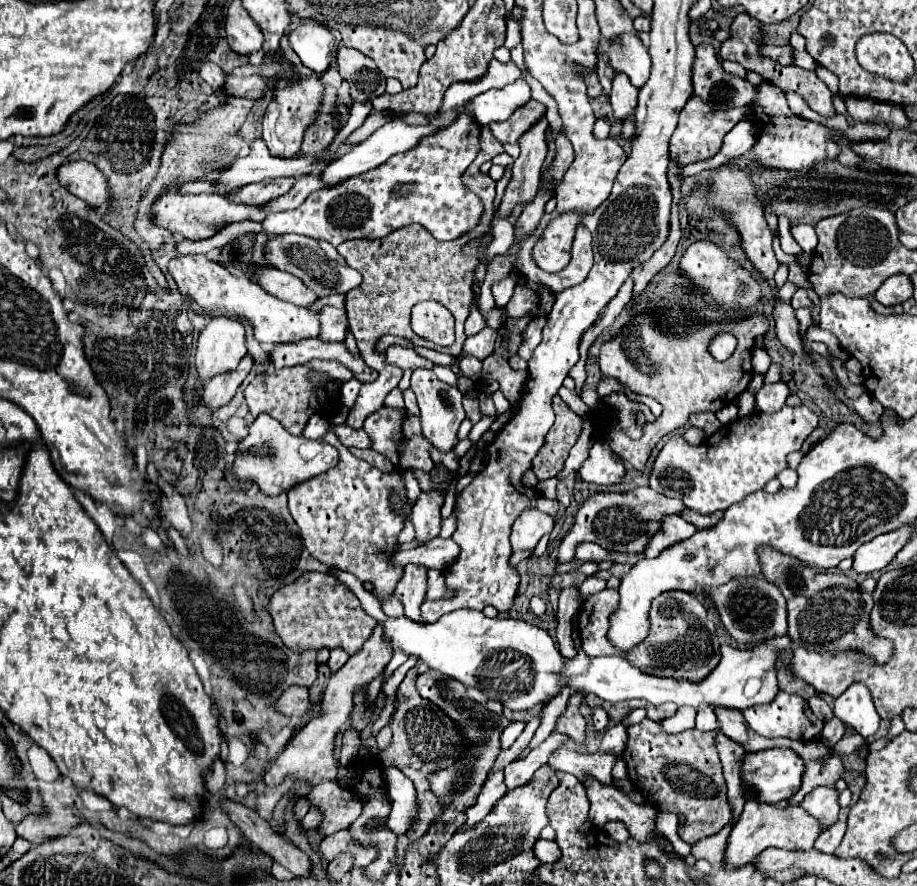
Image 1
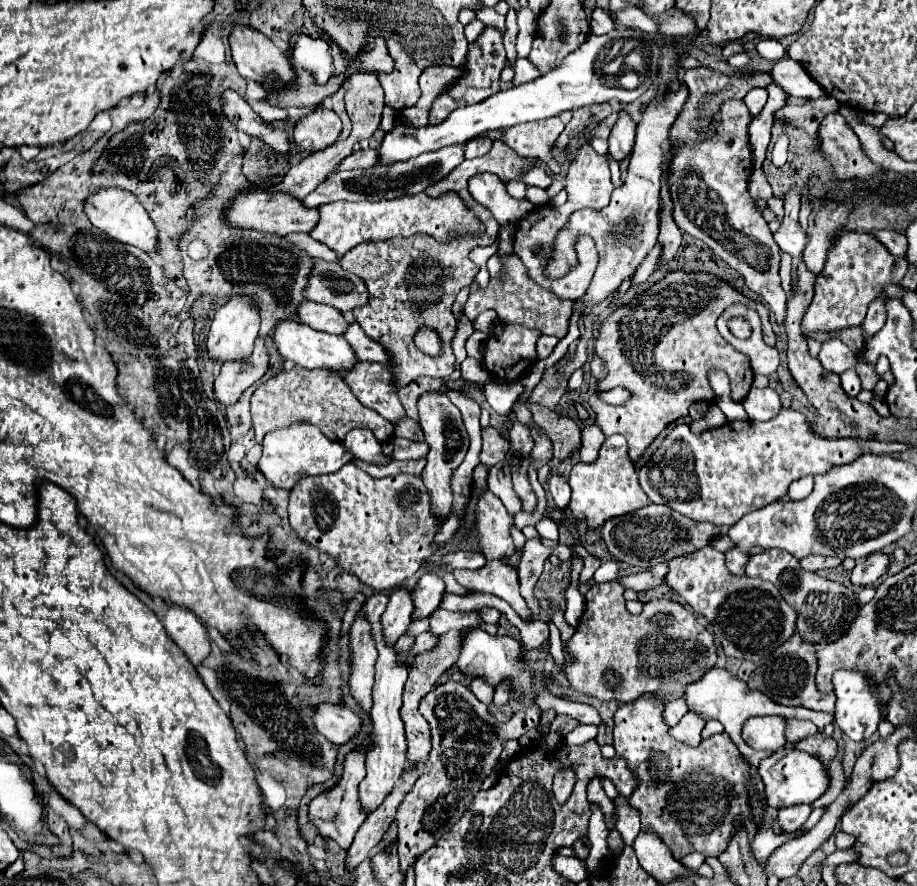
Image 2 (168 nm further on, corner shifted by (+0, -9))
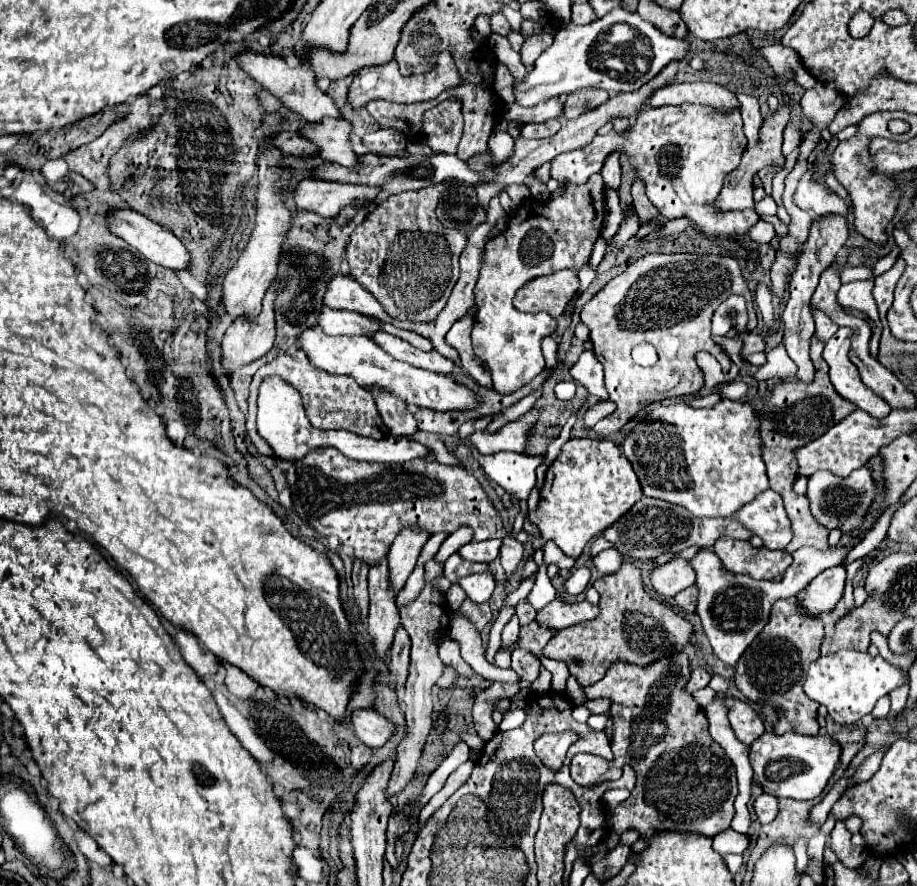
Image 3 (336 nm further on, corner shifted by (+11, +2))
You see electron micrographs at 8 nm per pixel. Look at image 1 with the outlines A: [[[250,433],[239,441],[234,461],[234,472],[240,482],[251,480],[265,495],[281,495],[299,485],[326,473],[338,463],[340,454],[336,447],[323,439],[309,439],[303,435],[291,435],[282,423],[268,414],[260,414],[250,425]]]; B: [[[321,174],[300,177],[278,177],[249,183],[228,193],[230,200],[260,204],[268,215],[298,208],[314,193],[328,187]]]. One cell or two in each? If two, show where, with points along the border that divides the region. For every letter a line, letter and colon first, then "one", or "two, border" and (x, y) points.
A: one
B: two, border (295, 178), (293, 185), (287, 192), (262, 205)

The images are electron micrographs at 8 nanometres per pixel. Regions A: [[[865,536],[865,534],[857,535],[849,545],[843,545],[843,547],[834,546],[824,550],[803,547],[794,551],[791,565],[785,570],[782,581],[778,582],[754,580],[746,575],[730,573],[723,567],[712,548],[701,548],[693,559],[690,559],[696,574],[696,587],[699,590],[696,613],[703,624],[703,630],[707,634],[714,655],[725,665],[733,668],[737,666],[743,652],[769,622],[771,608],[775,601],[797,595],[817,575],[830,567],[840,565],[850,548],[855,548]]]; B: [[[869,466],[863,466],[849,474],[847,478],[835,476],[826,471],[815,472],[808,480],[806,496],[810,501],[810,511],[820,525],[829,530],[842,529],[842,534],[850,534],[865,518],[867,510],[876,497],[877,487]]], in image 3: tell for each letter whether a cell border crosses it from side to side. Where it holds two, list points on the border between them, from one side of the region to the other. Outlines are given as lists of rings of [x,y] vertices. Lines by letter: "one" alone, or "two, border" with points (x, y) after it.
A: one
B: one

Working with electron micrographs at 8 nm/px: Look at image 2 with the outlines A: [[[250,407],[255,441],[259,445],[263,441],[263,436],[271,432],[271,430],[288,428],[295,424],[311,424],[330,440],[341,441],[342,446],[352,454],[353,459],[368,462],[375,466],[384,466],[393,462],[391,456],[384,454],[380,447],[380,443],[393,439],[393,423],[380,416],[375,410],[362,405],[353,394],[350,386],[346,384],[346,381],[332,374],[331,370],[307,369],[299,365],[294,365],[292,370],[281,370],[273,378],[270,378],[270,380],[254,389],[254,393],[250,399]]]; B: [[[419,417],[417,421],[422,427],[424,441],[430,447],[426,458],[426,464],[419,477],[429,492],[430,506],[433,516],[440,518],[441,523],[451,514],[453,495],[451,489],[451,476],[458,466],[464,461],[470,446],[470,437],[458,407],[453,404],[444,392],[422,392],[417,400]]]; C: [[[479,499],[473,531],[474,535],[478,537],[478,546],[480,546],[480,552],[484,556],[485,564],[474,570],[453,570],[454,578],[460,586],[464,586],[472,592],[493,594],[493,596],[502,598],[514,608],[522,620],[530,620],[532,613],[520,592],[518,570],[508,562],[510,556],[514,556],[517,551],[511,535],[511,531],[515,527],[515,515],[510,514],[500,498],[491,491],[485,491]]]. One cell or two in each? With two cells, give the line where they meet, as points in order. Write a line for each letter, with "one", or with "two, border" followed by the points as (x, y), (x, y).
A: two, border (340, 440), (350, 429), (366, 427), (373, 433), (374, 438), (379, 443)
B: one
C: one

